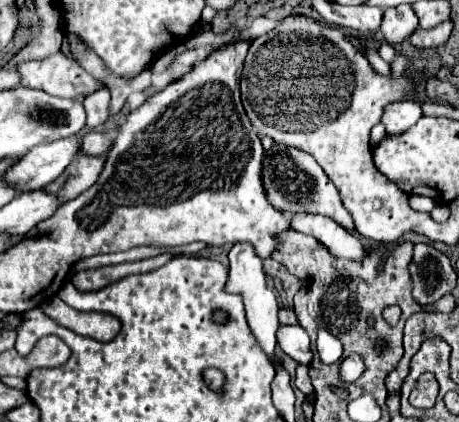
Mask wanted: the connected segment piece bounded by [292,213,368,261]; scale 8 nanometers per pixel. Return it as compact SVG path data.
M296 213L296 215L292 215L292 225L300 233L316 237L322 245L326 245L326 249L334 257L362 261L368 255L366 249L362 247L362 243L330 217Z

